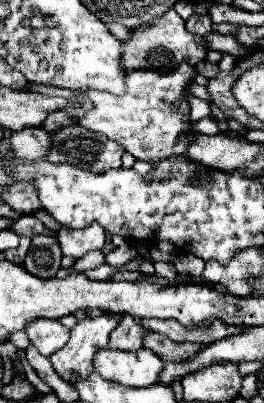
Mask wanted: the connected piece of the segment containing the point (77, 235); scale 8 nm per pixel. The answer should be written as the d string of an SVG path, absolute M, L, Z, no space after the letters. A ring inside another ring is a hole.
M91 224L89 228L73 230L73 228L61 228L57 232L59 246L65 256L81 258L89 250L101 250L105 244L105 230L99 224Z

